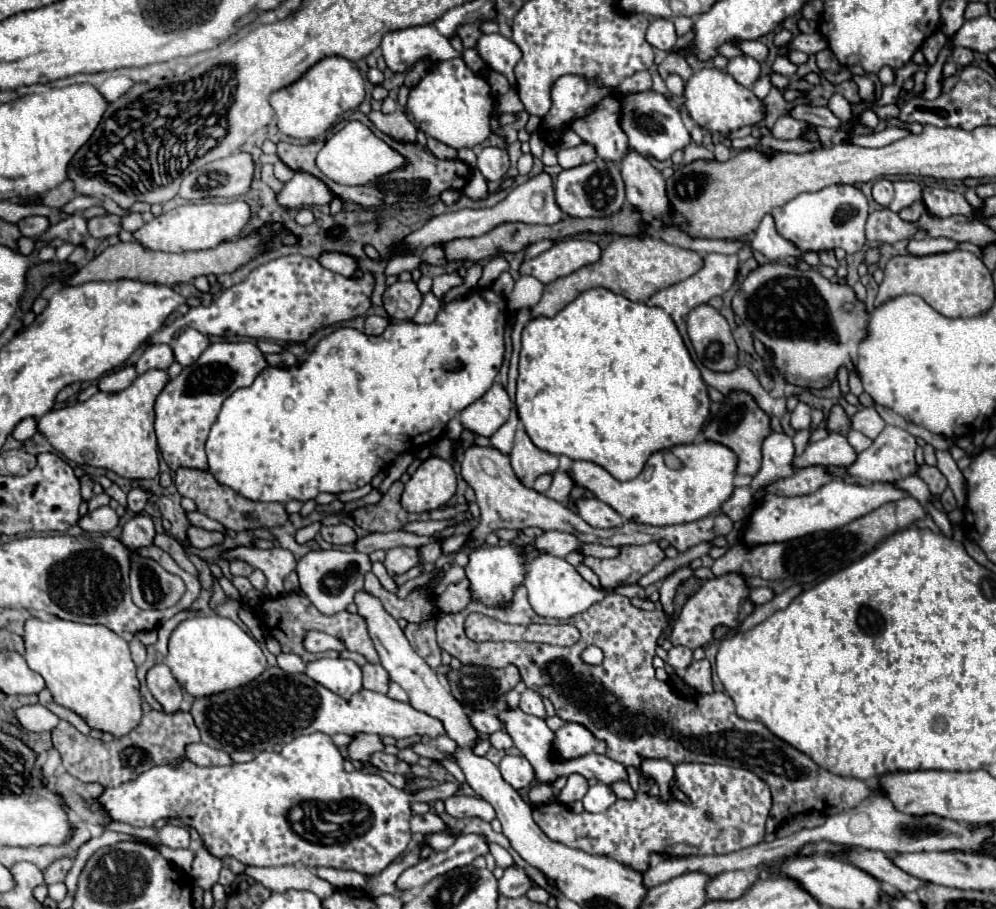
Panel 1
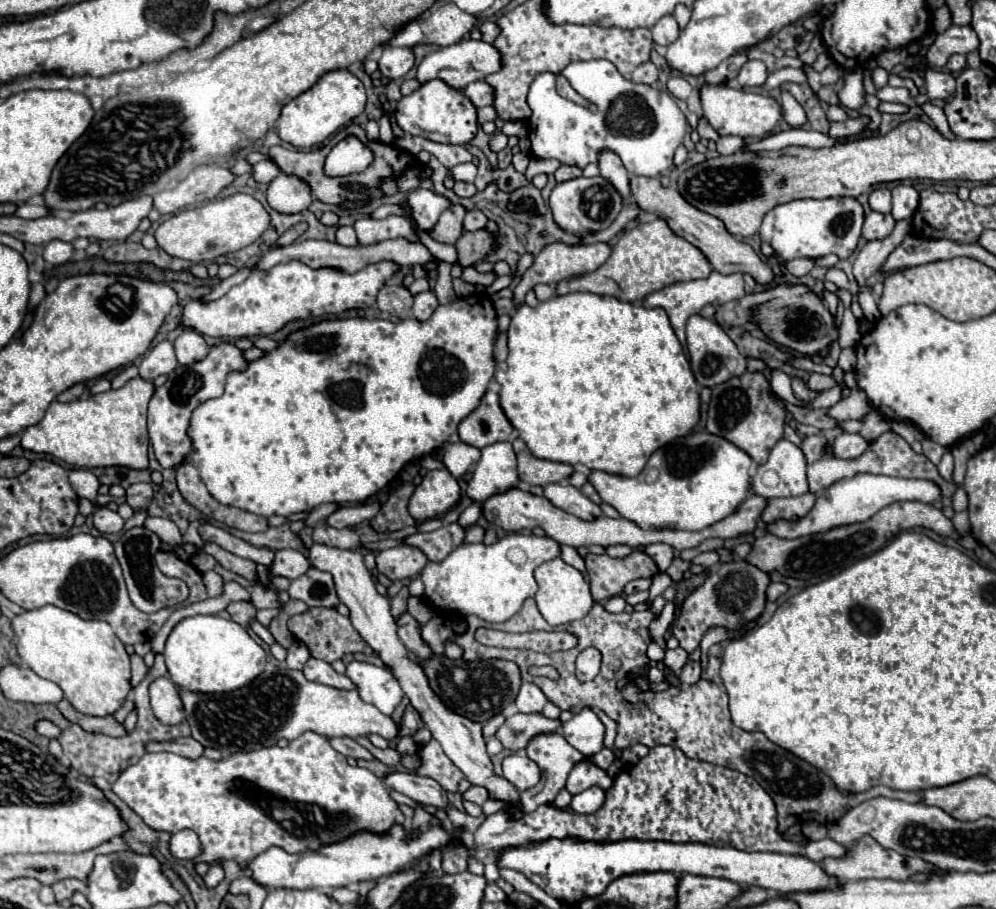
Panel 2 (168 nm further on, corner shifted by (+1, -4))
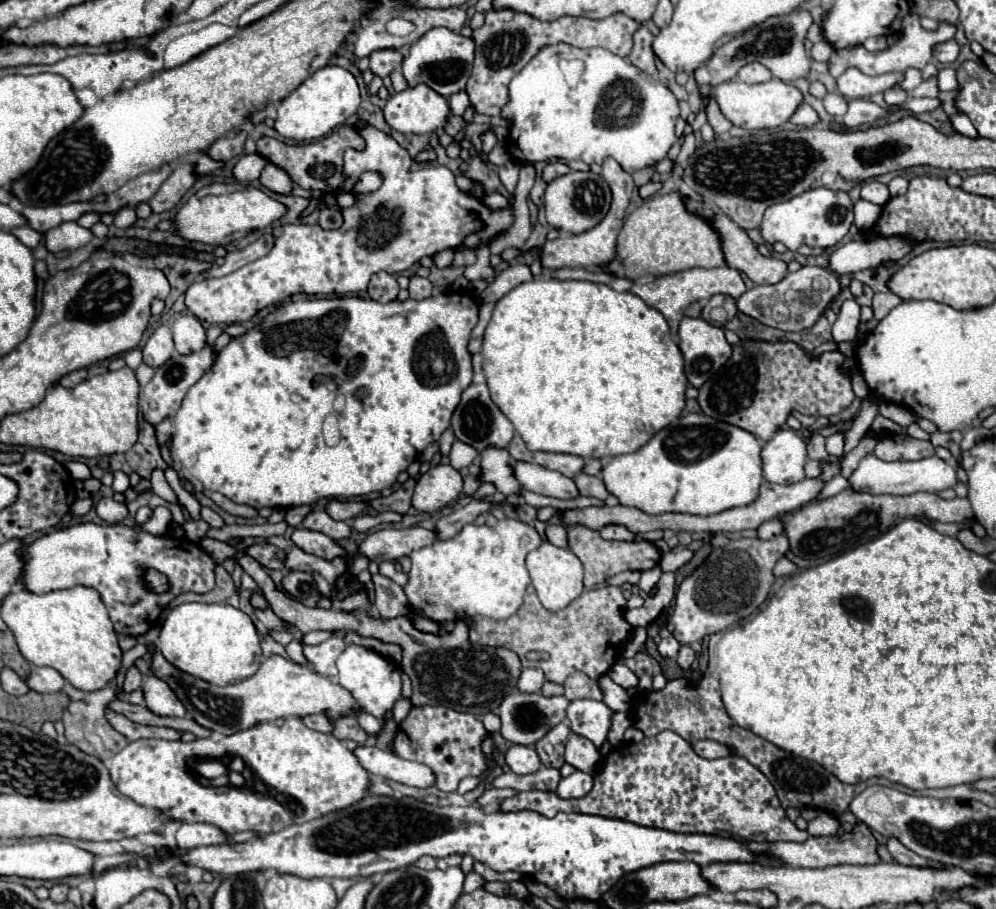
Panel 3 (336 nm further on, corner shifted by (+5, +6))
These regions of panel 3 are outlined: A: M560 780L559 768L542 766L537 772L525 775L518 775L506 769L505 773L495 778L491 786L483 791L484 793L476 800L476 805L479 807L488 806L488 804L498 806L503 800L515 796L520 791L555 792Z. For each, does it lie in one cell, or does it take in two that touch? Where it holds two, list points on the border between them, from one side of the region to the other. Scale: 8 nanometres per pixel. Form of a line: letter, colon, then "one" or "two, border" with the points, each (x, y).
A: two, border (490, 786), (499, 788), (510, 787), (517, 792)

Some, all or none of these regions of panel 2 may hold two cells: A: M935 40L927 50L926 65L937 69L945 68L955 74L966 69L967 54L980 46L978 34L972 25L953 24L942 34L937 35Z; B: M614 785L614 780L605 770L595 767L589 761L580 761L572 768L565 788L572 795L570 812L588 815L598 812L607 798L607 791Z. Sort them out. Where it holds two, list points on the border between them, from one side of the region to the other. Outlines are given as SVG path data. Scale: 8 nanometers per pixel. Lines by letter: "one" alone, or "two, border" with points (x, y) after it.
A: two, border (966, 55), (954, 53), (947, 60), (944, 67)
B: two, border (605, 792), (598, 785), (594, 785), (572, 797)

